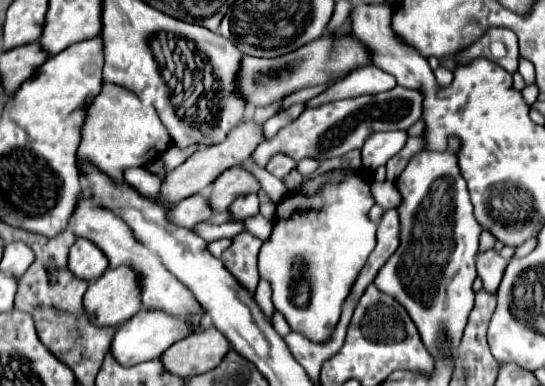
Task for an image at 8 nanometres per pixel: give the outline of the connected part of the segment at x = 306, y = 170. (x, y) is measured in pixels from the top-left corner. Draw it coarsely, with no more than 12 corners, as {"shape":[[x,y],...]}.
{"shape":[[305,157],[297,163],[297,169],[303,177],[309,177],[319,161]]}

